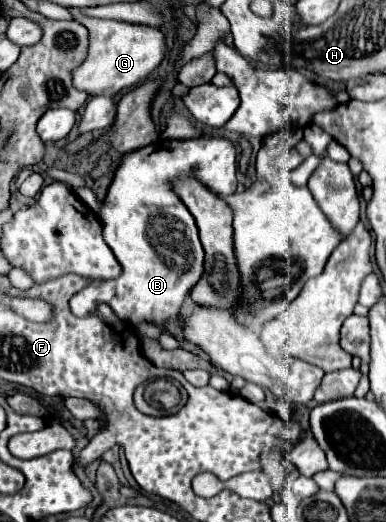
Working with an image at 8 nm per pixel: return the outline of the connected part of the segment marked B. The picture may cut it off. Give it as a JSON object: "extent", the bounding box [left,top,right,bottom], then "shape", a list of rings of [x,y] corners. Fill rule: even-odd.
{"extent":[73,139,237,327],"shape":[[[191,139],[191,141],[159,141],[147,145],[139,151],[123,155],[123,163],[115,173],[115,179],[109,187],[107,199],[101,205],[99,219],[103,223],[103,235],[119,265],[123,267],[121,275],[115,279],[93,279],[85,289],[75,293],[73,311],[83,317],[95,311],[97,303],[107,303],[115,311],[115,315],[129,323],[155,323],[159,327],[167,327],[169,323],[179,323],[179,313],[185,297],[199,283],[203,275],[203,247],[197,235],[197,225],[193,215],[185,209],[185,205],[173,195],[169,181],[177,175],[193,173],[201,183],[209,183],[209,189],[219,195],[229,195],[237,187],[235,179],[235,147],[227,139]]]}

